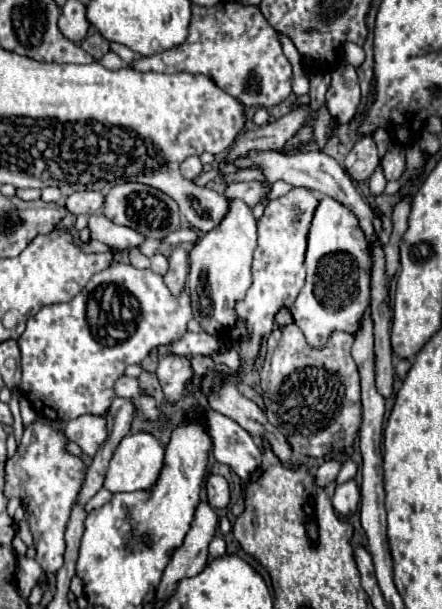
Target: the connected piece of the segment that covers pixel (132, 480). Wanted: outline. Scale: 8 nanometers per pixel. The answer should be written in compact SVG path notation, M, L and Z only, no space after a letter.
M137 432L127 434L117 450L113 452L113 458L109 462L109 470L105 476L105 488L111 492L133 492L133 490L149 490L155 480L159 478L159 472L163 468L163 444L149 432Z

